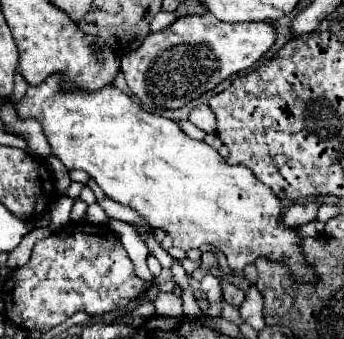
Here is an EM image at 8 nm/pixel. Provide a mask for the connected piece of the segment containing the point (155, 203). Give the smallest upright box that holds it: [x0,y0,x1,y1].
[16,74,312,280]

